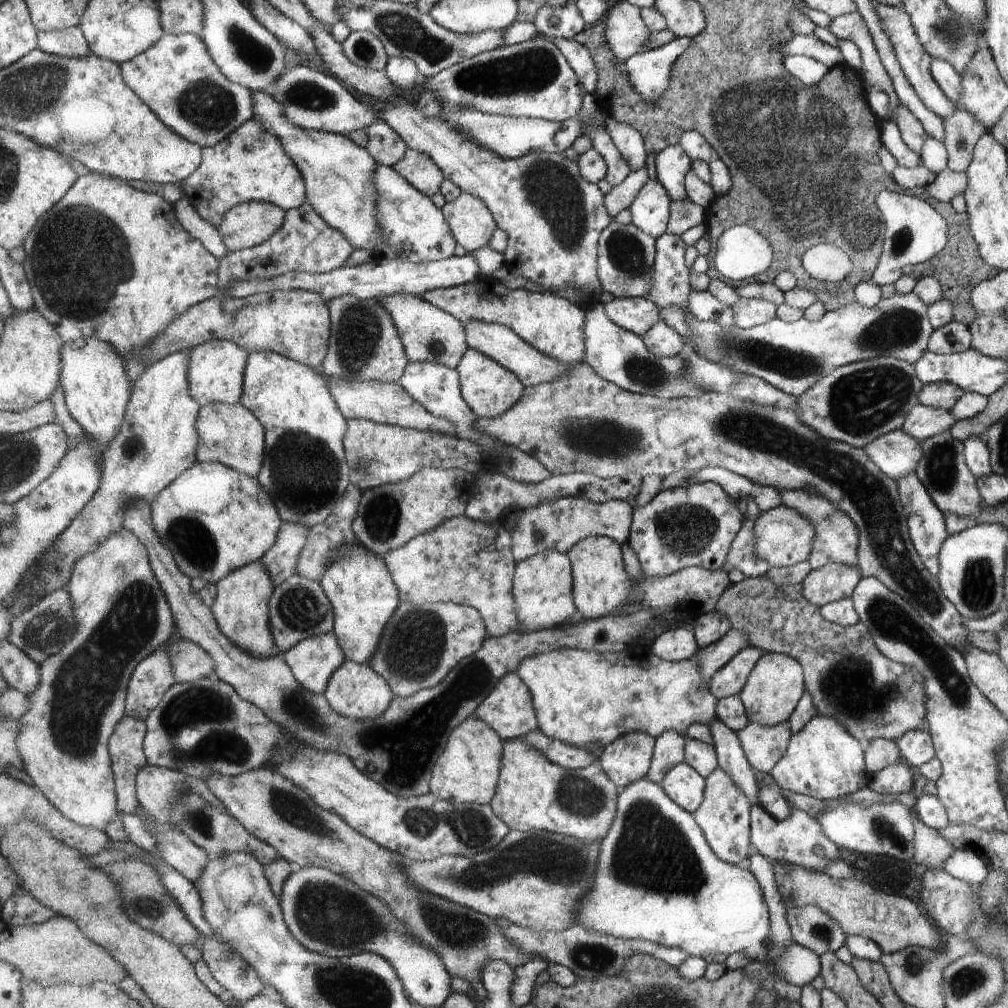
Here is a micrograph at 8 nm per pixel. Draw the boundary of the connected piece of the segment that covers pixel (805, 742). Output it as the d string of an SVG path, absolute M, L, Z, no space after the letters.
M816 714L788 740L783 756L768 772L779 789L814 799L835 800L866 786L869 773L857 739L833 717Z

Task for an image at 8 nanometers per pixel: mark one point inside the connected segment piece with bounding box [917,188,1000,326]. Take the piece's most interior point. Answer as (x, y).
(958, 269)

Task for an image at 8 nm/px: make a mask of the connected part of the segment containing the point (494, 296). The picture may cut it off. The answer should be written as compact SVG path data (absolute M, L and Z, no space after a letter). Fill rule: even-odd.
M477 278L453 288L441 287L423 293L421 298L442 308L464 325L471 321L498 324L511 328L537 350L562 363L581 363L586 355L586 311L577 303L553 291L509 289L492 278Z

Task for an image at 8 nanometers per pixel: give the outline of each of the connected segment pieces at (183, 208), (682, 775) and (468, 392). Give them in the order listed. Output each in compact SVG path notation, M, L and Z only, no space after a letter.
M182 196L174 202L175 216L177 216L179 224L183 226L185 232L189 232L193 238L199 240L209 250L211 256L215 256L217 260L221 260L228 252L228 249L222 242L222 237L216 228L197 215L187 198L187 196Z
M681 763L669 770L662 782L663 790L680 807L691 813L702 804L705 779L689 763Z
M471 346L467 349L466 355L457 369L460 372L463 398L466 399L467 404L475 411L479 419L505 414L510 408L517 405L523 394L526 393L526 386L516 374L507 370L502 363L498 363L495 359Z

